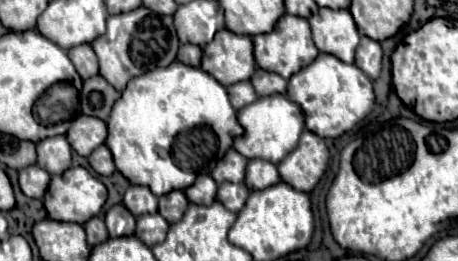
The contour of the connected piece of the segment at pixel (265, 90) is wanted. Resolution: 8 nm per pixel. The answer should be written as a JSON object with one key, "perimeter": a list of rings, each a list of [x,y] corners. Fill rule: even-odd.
{"perimeter":[[[256,69],[256,73],[252,75],[250,81],[260,97],[272,95],[272,93],[286,93],[286,85],[288,85],[288,81],[284,77],[280,77],[278,73],[262,71],[262,69]]]}

